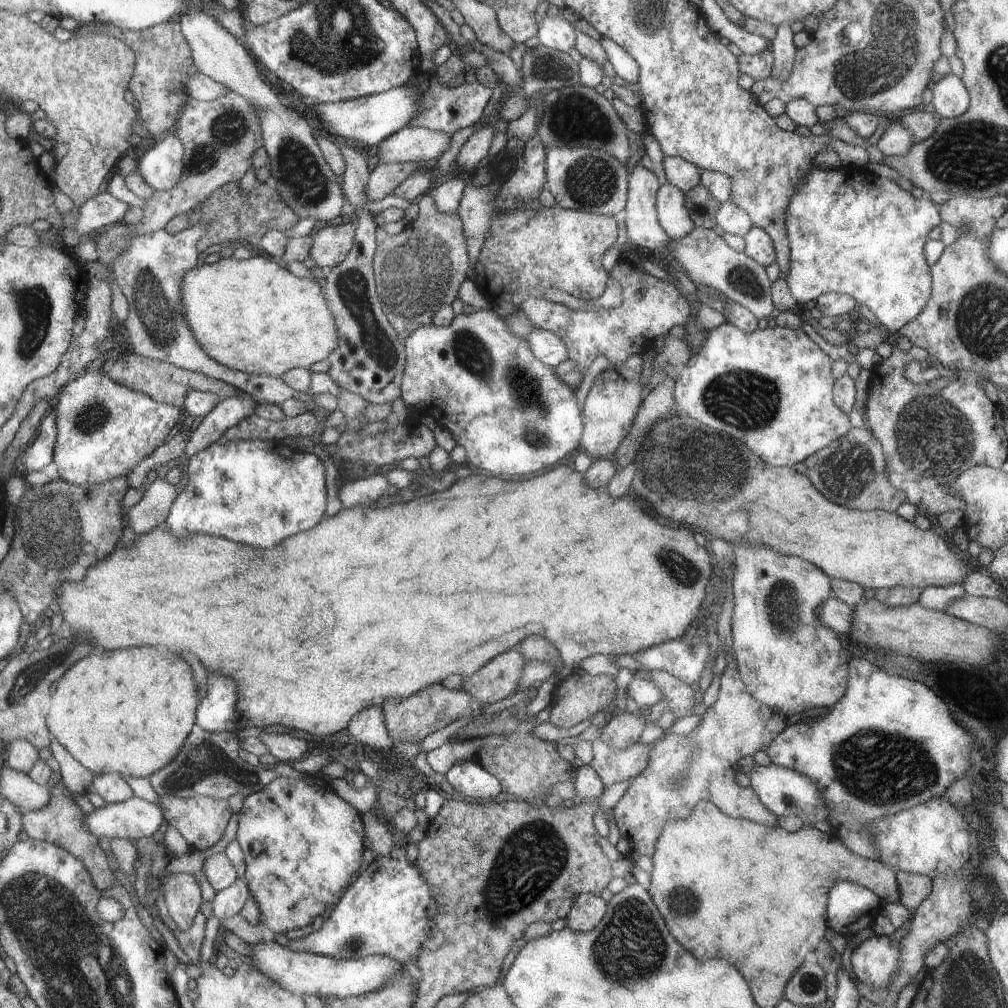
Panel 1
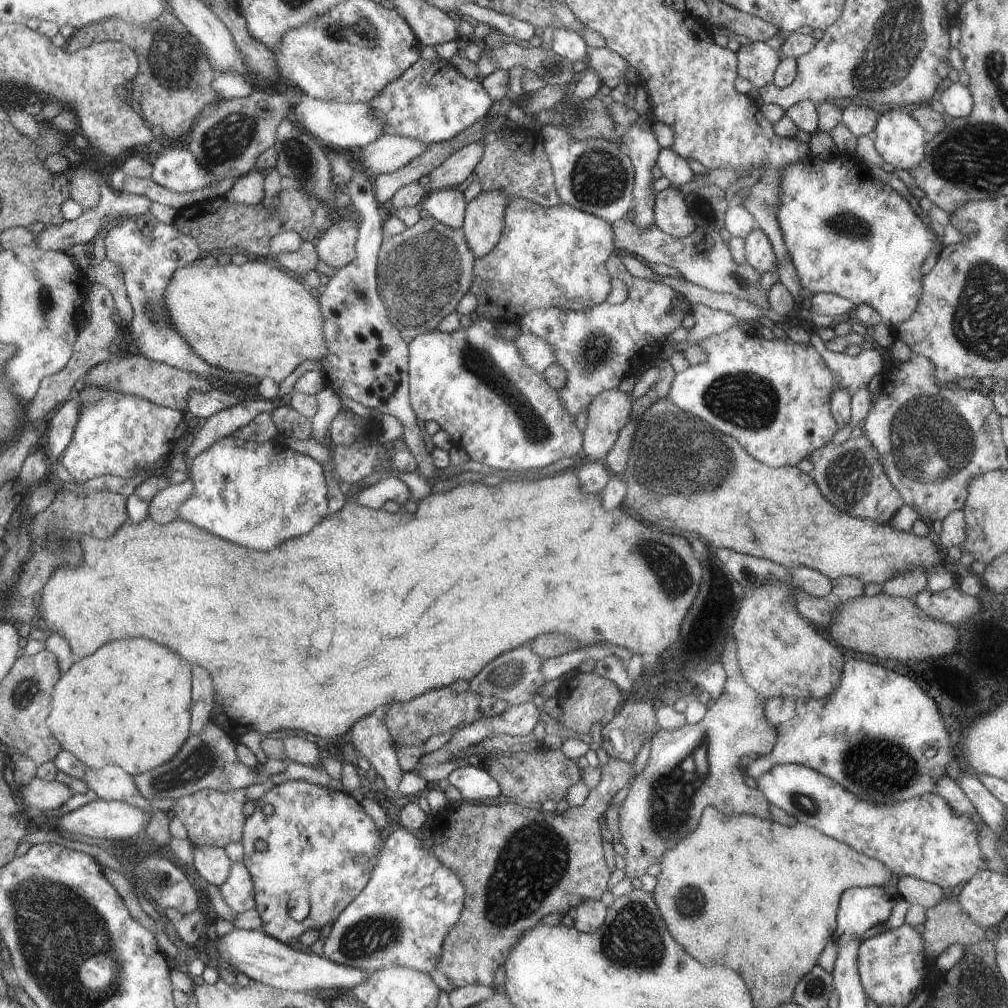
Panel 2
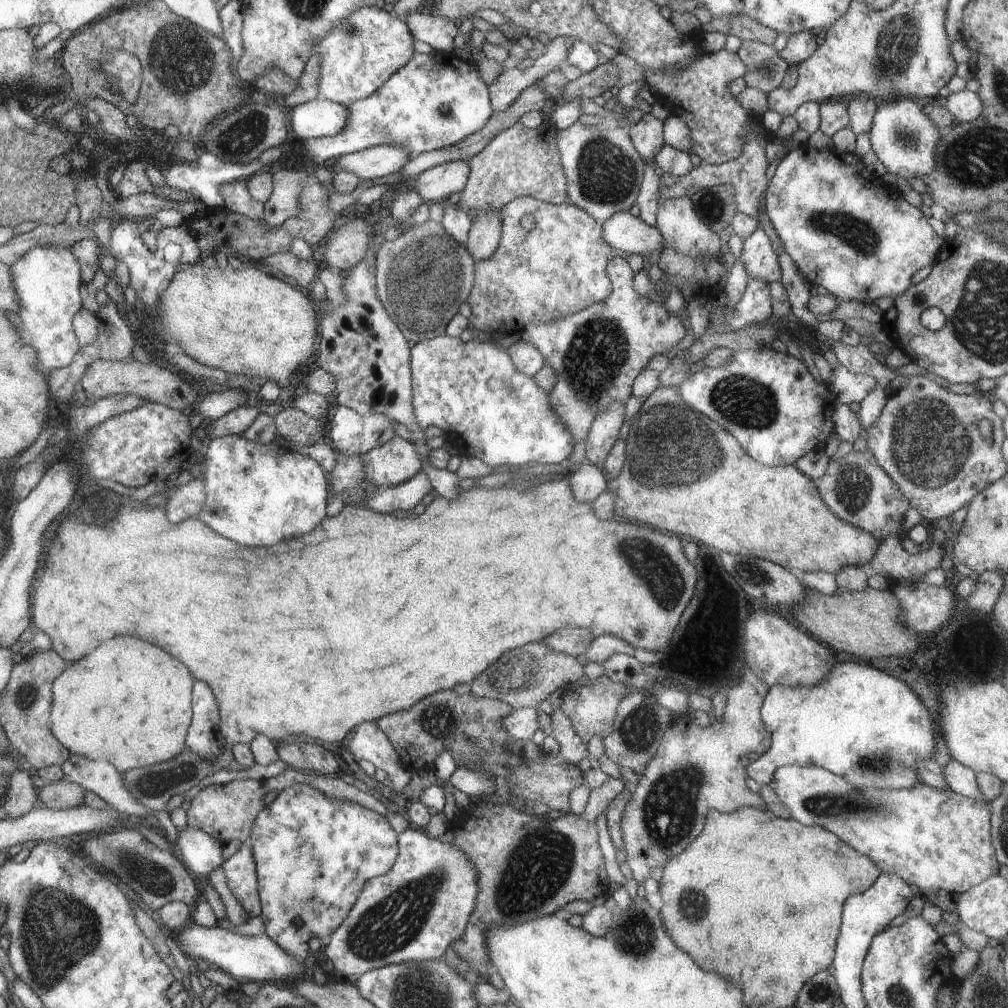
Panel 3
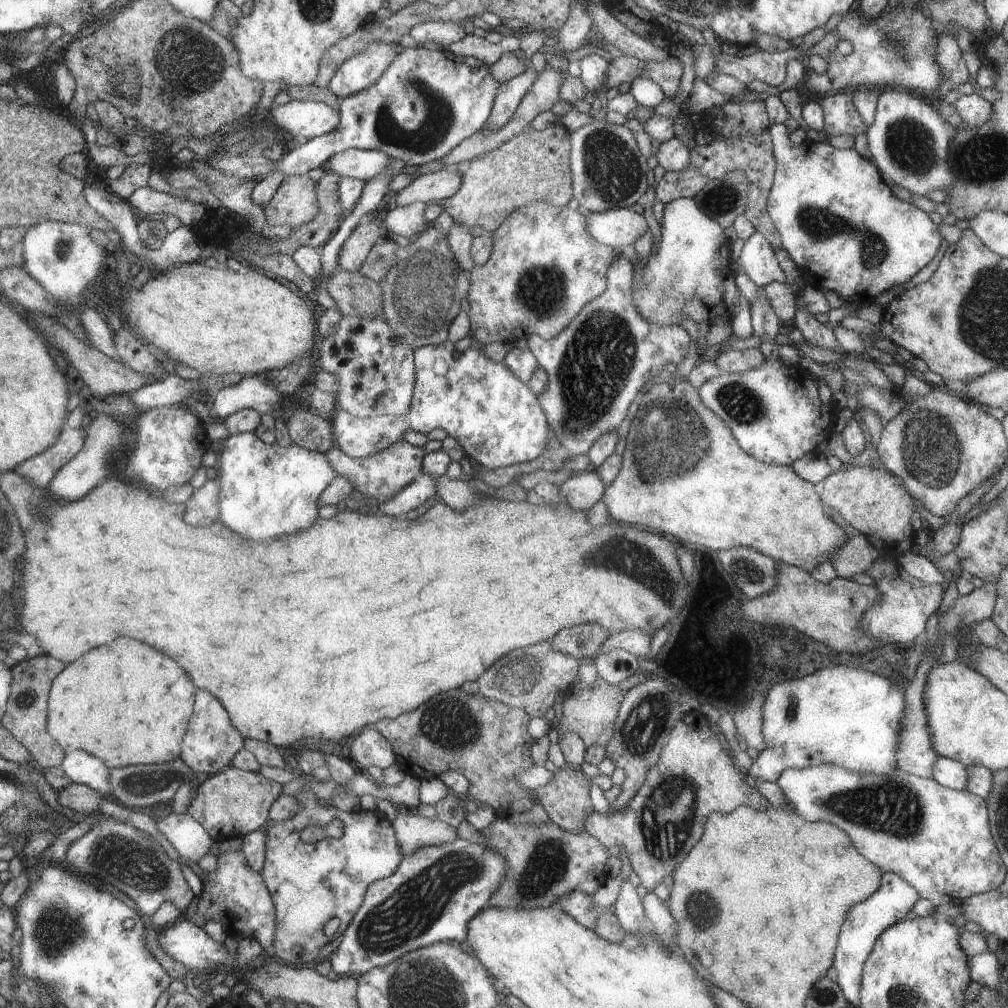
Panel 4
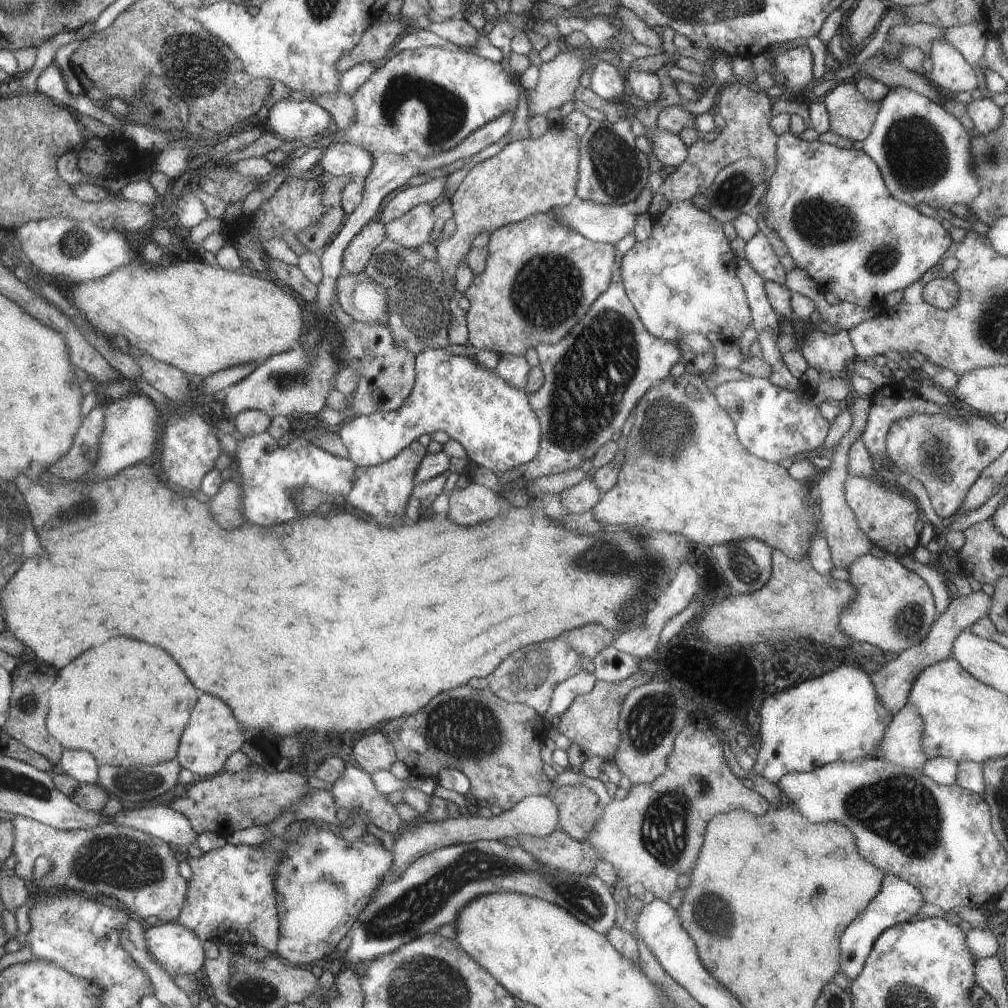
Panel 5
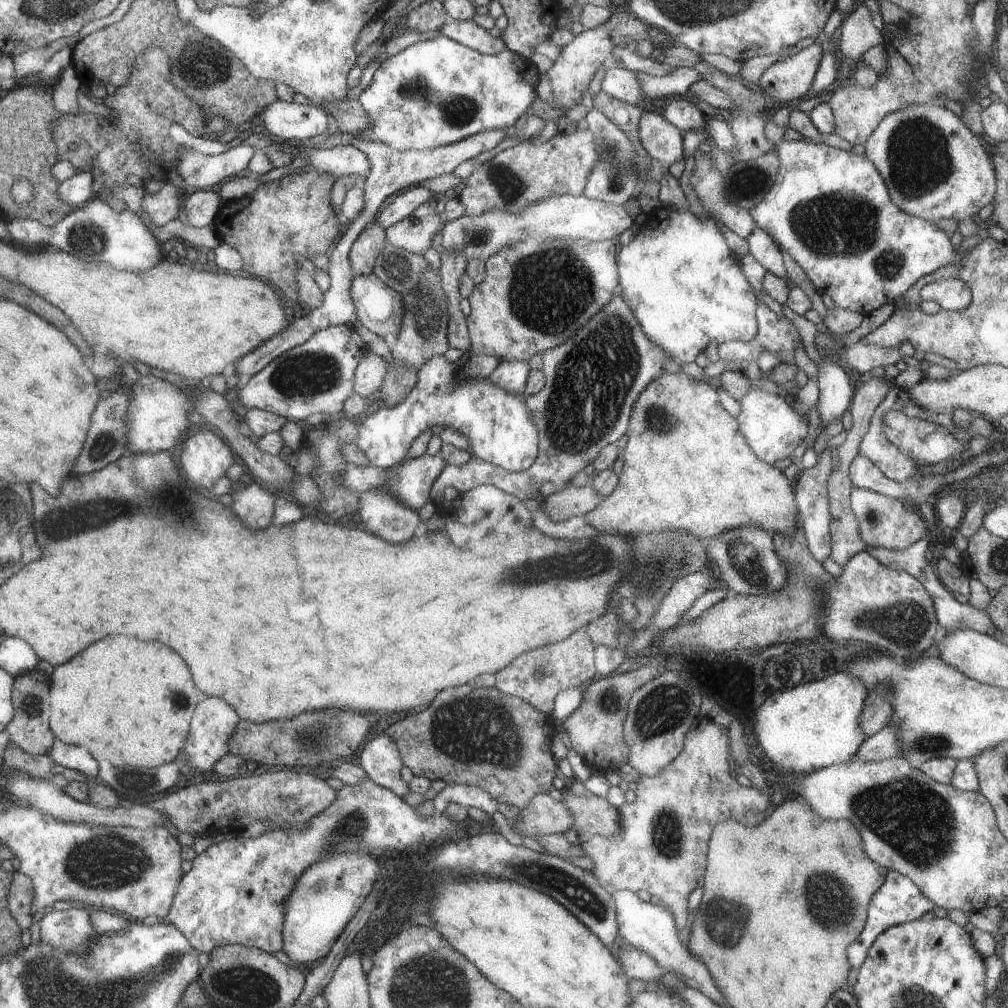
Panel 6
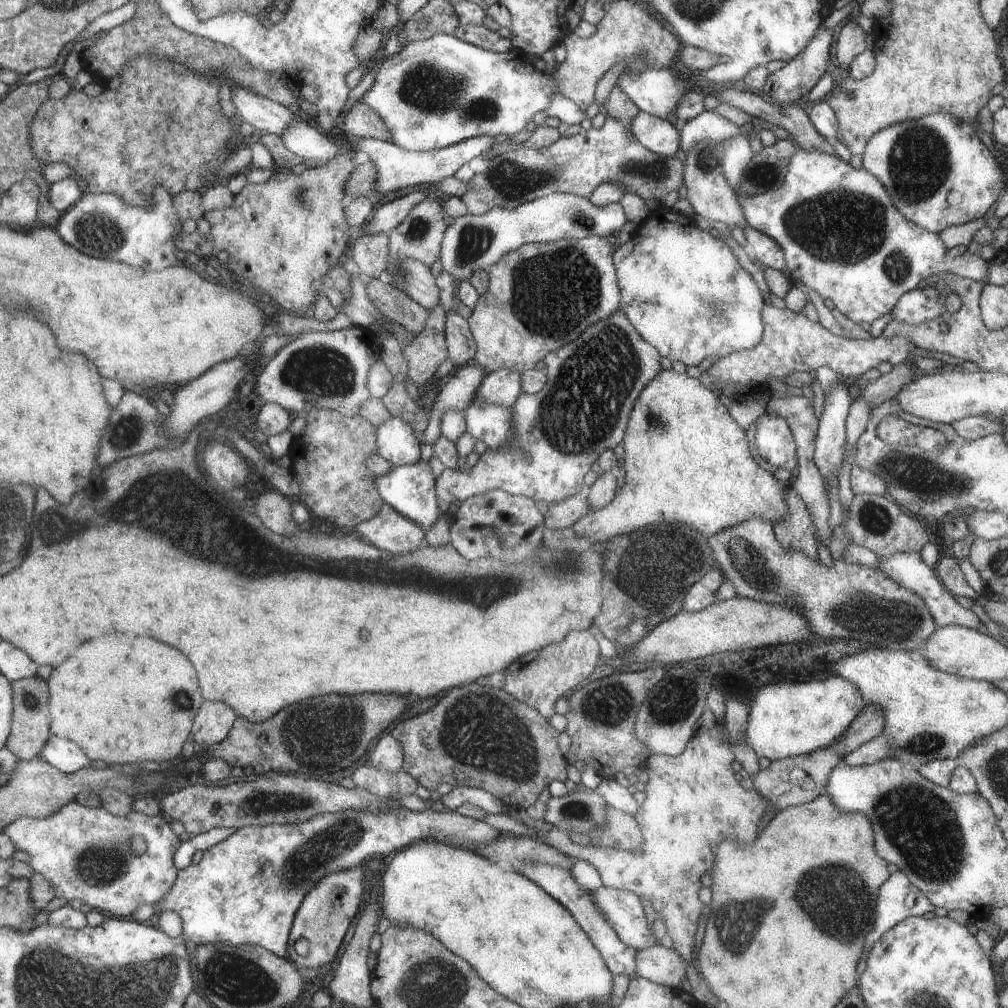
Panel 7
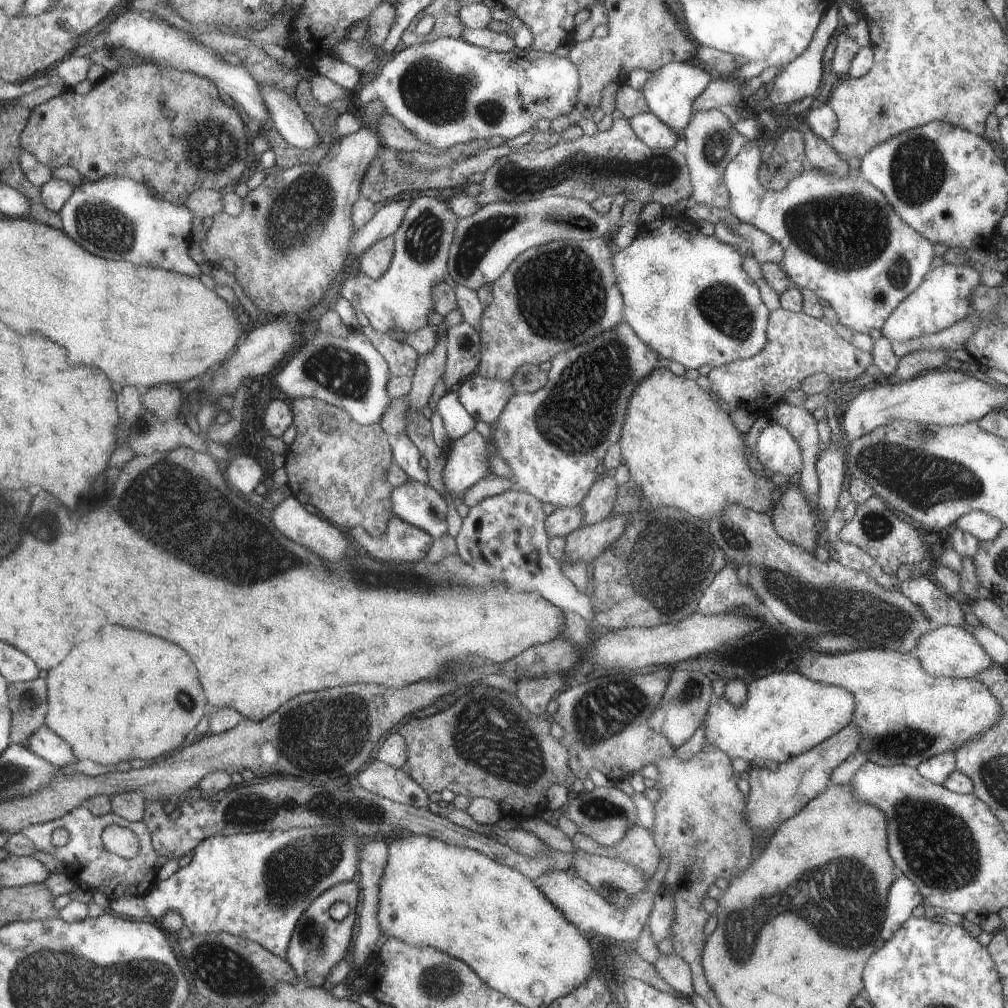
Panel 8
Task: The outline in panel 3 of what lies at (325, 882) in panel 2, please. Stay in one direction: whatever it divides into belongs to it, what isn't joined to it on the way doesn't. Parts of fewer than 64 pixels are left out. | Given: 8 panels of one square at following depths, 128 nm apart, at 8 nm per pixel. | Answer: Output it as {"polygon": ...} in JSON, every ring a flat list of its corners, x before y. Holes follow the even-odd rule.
{"polygon":[[303,783,280,791,274,802,263,808,247,842,255,861,261,899,259,916,264,921,265,934,300,964,310,955,308,940,316,936,326,942,350,916,364,886,372,878,387,874,399,857,398,834,384,815,339,797,329,798]]}

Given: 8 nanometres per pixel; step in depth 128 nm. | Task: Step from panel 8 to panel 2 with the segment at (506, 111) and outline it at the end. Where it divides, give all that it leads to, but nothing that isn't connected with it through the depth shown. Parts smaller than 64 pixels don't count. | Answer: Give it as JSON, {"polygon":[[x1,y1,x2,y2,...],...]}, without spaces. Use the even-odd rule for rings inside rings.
{"polygon":[[420,58,402,77,368,102,370,110,386,124,382,134,420,140,426,144,448,142,490,114,494,100,482,82,466,78,452,62],[183,142,178,148,163,148,162,154,154,160,151,179,178,193,206,190,220,182]]}

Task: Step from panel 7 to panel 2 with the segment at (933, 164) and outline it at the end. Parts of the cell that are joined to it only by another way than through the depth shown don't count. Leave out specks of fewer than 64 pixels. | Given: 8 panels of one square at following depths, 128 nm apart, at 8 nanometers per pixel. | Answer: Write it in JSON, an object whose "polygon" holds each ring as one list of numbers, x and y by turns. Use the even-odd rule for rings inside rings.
{"polygon":[[909,108,888,111,888,114,881,112,871,137,876,151,882,156,884,162,892,164,896,170,912,170,927,156,929,135,916,119,912,118]]}

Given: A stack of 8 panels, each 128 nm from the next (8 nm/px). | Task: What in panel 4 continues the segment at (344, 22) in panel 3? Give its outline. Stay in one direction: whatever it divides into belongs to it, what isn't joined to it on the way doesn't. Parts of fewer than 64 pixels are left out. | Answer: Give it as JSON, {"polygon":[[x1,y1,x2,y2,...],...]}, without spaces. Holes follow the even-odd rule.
{"polygon":[[380,39,370,41,360,52,356,51,335,71,331,77,329,86,331,94,334,94,339,100,345,97,352,97,361,91,376,85,386,70,395,62,404,49,400,48,398,42,385,43]]}

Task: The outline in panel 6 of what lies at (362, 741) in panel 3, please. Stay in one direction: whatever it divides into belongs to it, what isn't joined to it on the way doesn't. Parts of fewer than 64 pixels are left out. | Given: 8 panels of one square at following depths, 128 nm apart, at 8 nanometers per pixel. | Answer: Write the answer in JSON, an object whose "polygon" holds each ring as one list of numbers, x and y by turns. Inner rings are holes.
{"polygon":[[382,734,364,744,358,760,368,777,403,798,408,794,407,782,400,777,404,762,394,739]]}

